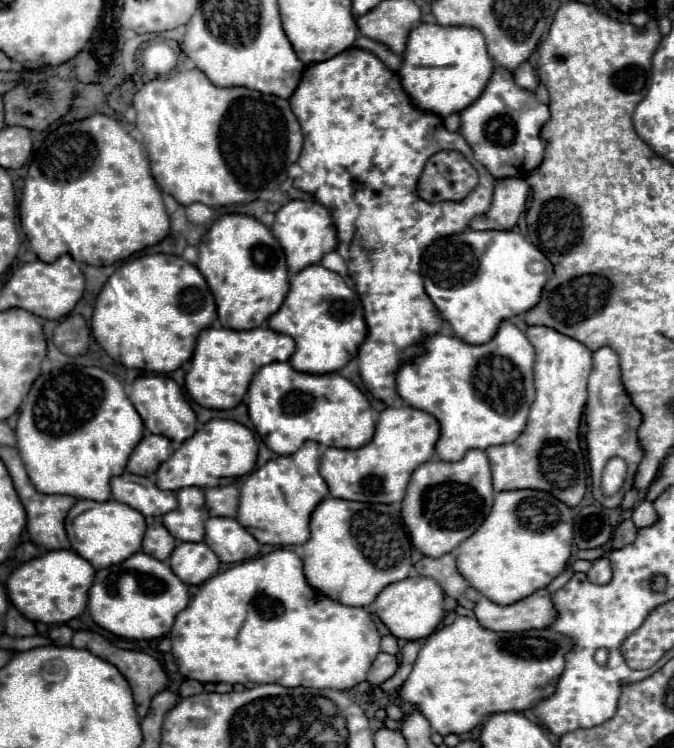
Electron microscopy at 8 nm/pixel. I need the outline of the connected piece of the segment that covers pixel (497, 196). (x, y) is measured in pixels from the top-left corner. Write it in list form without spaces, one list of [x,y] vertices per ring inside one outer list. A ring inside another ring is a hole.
[[[521,177],[513,179],[495,179],[493,187],[493,205],[491,209],[473,219],[473,231],[497,231],[497,229],[513,229],[517,225],[519,215],[525,211],[529,195],[529,185]]]

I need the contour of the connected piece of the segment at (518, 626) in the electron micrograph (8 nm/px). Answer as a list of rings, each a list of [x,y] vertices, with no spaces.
[[[539,589],[533,595],[505,607],[481,597],[475,603],[473,613],[481,627],[497,633],[543,629],[551,625],[557,617],[557,611],[551,603],[551,595],[547,589]]]

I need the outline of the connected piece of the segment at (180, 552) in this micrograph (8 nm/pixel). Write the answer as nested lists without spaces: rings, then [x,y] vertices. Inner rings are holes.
[[[179,543],[169,557],[173,573],[187,585],[201,585],[219,569],[217,555],[205,543]]]

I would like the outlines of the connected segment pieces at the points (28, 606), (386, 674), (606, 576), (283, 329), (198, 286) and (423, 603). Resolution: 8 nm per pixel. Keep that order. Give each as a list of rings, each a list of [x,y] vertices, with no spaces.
[[[49,551],[21,565],[7,581],[7,593],[13,605],[31,621],[61,625],[79,617],[87,605],[87,593],[93,585],[95,569],[75,551]]]
[[[379,653],[377,659],[373,661],[371,669],[369,669],[369,675],[367,675],[367,681],[369,685],[381,685],[383,681],[391,679],[397,671],[397,659],[393,655],[387,655],[387,653]]]
[[[603,557],[603,559],[593,561],[593,567],[587,571],[587,577],[589,577],[589,581],[593,581],[597,585],[609,583],[611,581],[611,563],[609,563],[609,559]]]
[[[309,265],[291,275],[291,289],[279,311],[269,317],[267,325],[273,331],[293,337],[297,345],[291,357],[293,369],[313,375],[343,369],[357,355],[357,349],[367,333],[363,305],[357,293],[343,281],[341,275],[325,269],[323,265]]]
[[[143,255],[123,263],[103,285],[91,319],[93,337],[125,367],[171,373],[193,355],[201,329],[217,319],[213,293],[199,269],[177,255]]]
[[[413,575],[385,587],[381,595],[375,599],[375,613],[395,637],[407,639],[407,641],[423,639],[423,637],[429,637],[443,619],[443,613],[445,613],[443,591],[435,579]]]

